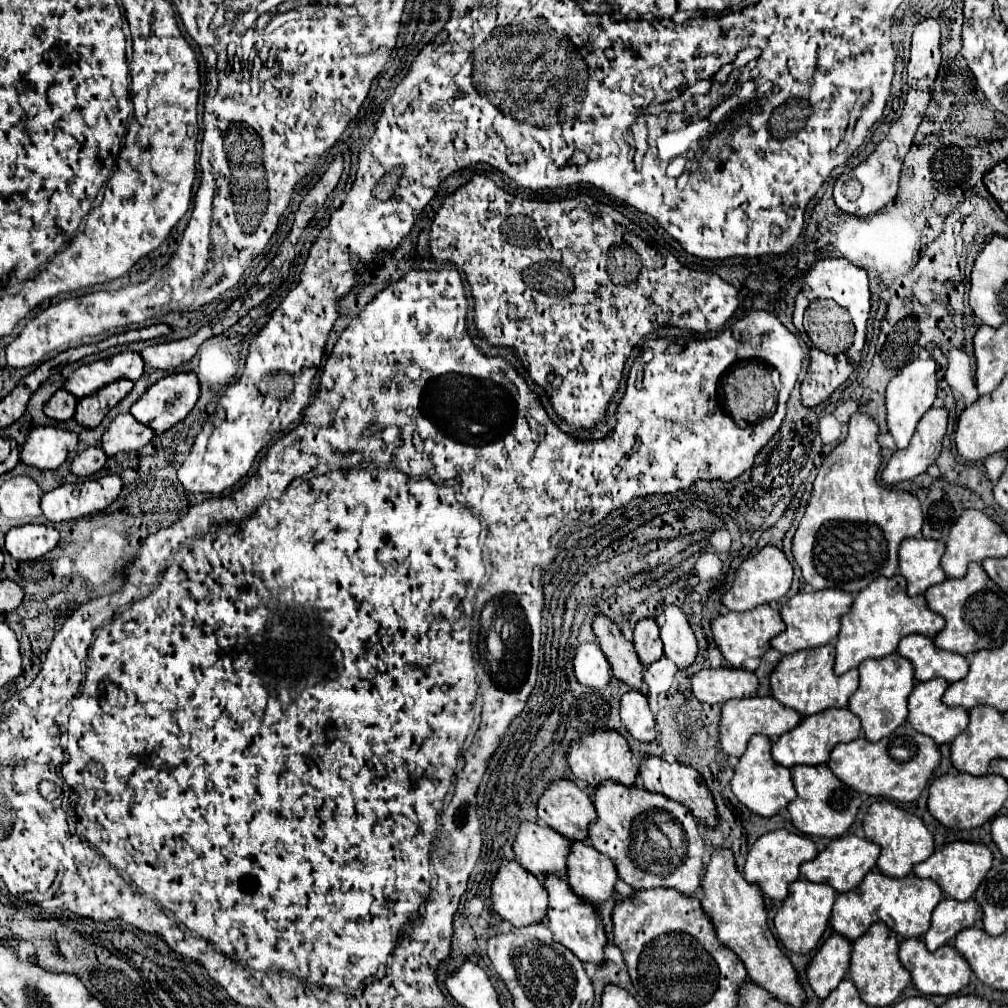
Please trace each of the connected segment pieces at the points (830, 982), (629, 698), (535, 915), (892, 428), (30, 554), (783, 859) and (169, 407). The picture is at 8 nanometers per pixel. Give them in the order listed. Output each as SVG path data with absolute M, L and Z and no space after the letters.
M835 932L823 942L823 946L813 956L811 964L807 966L807 982L821 1000L827 998L829 992L837 988L837 984L847 974L849 956L851 944Z
M629 690L621 696L621 720L631 736L649 742L655 738L655 718L649 710L647 696L639 690Z
M503 860L491 884L491 902L493 910L503 920L509 920L513 926L519 928L543 920L547 908L547 892L543 884L531 872L527 872L517 860Z
M913 360L907 364L897 376L891 378L885 394L885 406L887 406L887 428L893 436L897 448L907 448L917 422L921 416L931 408L935 394L937 394L937 364L935 360Z
M45 524L15 526L5 536L7 552L17 560L35 560L53 550L59 542L59 532Z
M773 830L773 832L763 834L751 846L751 850L747 854L743 876L747 882L759 884L767 898L785 900L785 896L789 894L789 884L799 878L799 864L805 860L811 860L815 856L817 856L817 848L809 838L787 832L787 830Z
M171 374L161 378L157 384L149 386L149 390L133 404L131 414L151 426L155 430L155 434L163 434L165 430L169 430L171 426L175 426L177 422L181 422L195 406L195 402L199 400L199 382L195 374Z

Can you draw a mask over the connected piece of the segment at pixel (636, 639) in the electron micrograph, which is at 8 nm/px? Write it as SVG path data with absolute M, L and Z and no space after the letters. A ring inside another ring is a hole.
M643 618L637 622L633 630L633 646L641 662L651 664L661 658L663 648L661 648L661 638L659 638L659 626L653 618Z

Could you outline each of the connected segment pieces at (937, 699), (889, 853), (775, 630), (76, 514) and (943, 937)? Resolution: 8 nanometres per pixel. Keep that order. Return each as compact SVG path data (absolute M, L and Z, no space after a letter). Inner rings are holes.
M927 680L915 684L909 694L907 722L921 734L935 740L935 744L949 744L959 736L967 724L967 712L963 708L949 708L941 702L947 688L945 680Z
M883 800L883 802L871 804L867 814L863 816L863 830L869 842L875 842L881 846L877 868L889 878L905 878L911 872L913 864L923 862L933 854L933 836L921 822L921 818L901 810L893 802Z
M761 604L747 612L723 612L711 620L713 640L721 650L723 658L733 666L741 668L745 658L759 658L765 650L769 650L769 640L785 630L785 622L781 620L779 612L771 610L769 604Z
M109 474L99 480L65 484L47 492L41 498L41 508L45 518L51 522L75 520L109 508L121 490L123 480L115 474Z
M943 898L933 910L931 928L925 932L923 942L927 950L933 952L945 944L951 944L957 932L977 926L979 920L981 920L981 908L973 898L967 902Z

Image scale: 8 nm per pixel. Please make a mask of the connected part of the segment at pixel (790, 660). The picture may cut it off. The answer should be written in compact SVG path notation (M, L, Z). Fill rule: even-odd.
M817 646L811 650L801 650L789 656L783 656L771 678L771 696L779 700L783 706L789 706L801 716L811 716L823 712L827 708L845 708L849 696L859 686L859 672L849 670L843 676L835 676L833 672L833 646Z

